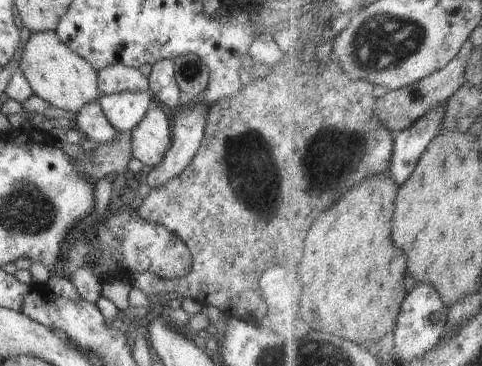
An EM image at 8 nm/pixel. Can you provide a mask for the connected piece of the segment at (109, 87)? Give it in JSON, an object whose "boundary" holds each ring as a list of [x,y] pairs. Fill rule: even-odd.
{"boundary":[[[113,64],[97,71],[97,95],[118,94],[119,92],[145,92],[148,79],[138,68]]]}

